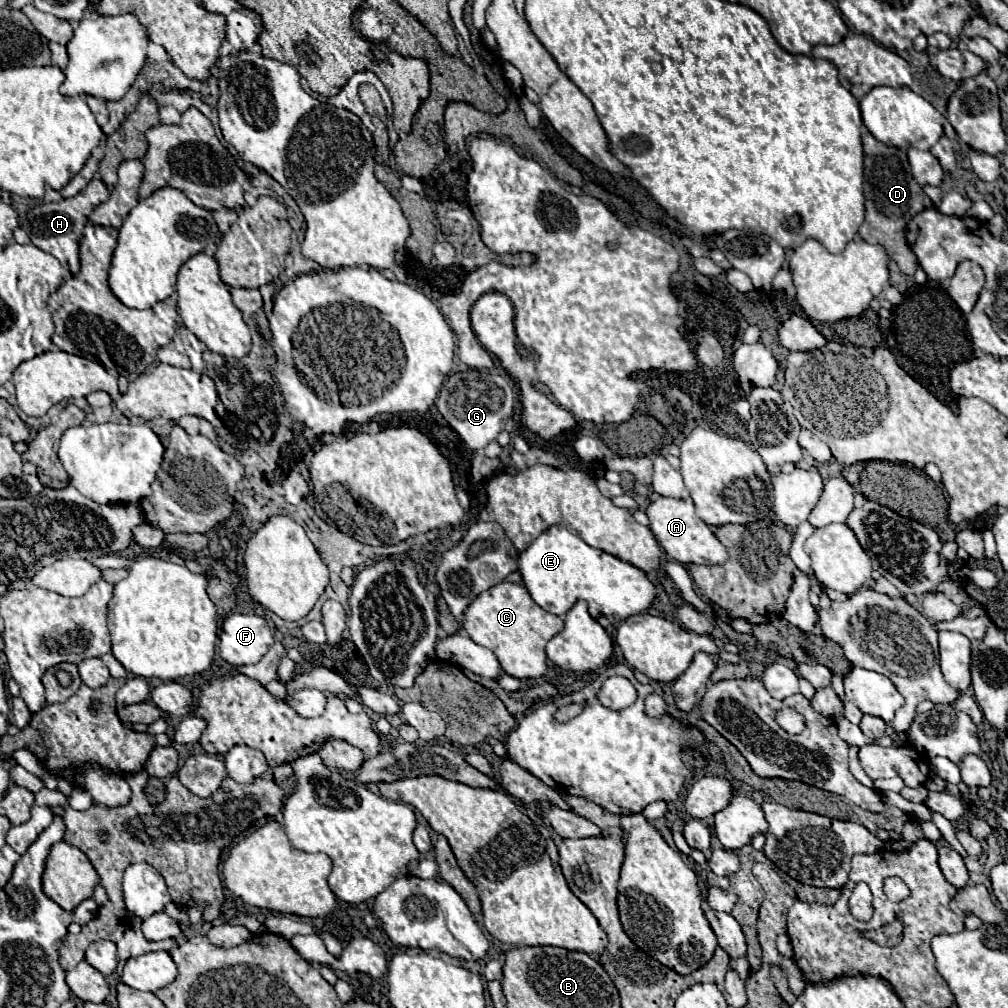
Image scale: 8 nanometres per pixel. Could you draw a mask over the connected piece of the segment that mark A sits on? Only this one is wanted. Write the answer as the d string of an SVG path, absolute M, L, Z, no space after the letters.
M658 497L646 509L650 519L650 529L656 535L658 543L666 549L666 553L682 565L720 565L728 561L726 547L716 539L714 531L696 517L692 499L670 499Z

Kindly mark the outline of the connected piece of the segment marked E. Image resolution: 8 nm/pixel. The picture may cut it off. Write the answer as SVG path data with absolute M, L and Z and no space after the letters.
M552 525L538 539L530 543L518 557L518 571L532 599L558 617L564 617L572 605L584 599L592 611L592 617L600 615L610 621L624 621L632 615L644 613L656 599L656 587L648 575L628 561L622 561L602 549L586 545L576 533L562 525Z

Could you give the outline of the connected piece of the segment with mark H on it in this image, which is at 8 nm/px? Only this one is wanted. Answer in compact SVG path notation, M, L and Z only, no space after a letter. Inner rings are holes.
M94 179L92 185L86 191L80 191L76 197L68 197L68 199L62 199L58 203L40 203L40 205L32 207L28 211L28 217L26 217L28 219L28 237L30 237L30 241L38 249L54 255L64 269L68 269L72 275L76 275L78 269L80 269L78 241L80 241L82 229L88 221L88 213L98 203L102 203L106 199L108 199L108 189L104 191L102 183L98 179ZM94 189L96 189L96 193L94 193Z

